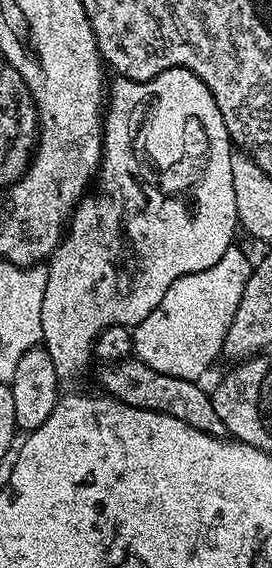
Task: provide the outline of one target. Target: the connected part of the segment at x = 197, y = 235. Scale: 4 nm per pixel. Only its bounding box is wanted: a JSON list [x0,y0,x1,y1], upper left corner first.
[41,67,238,377]

